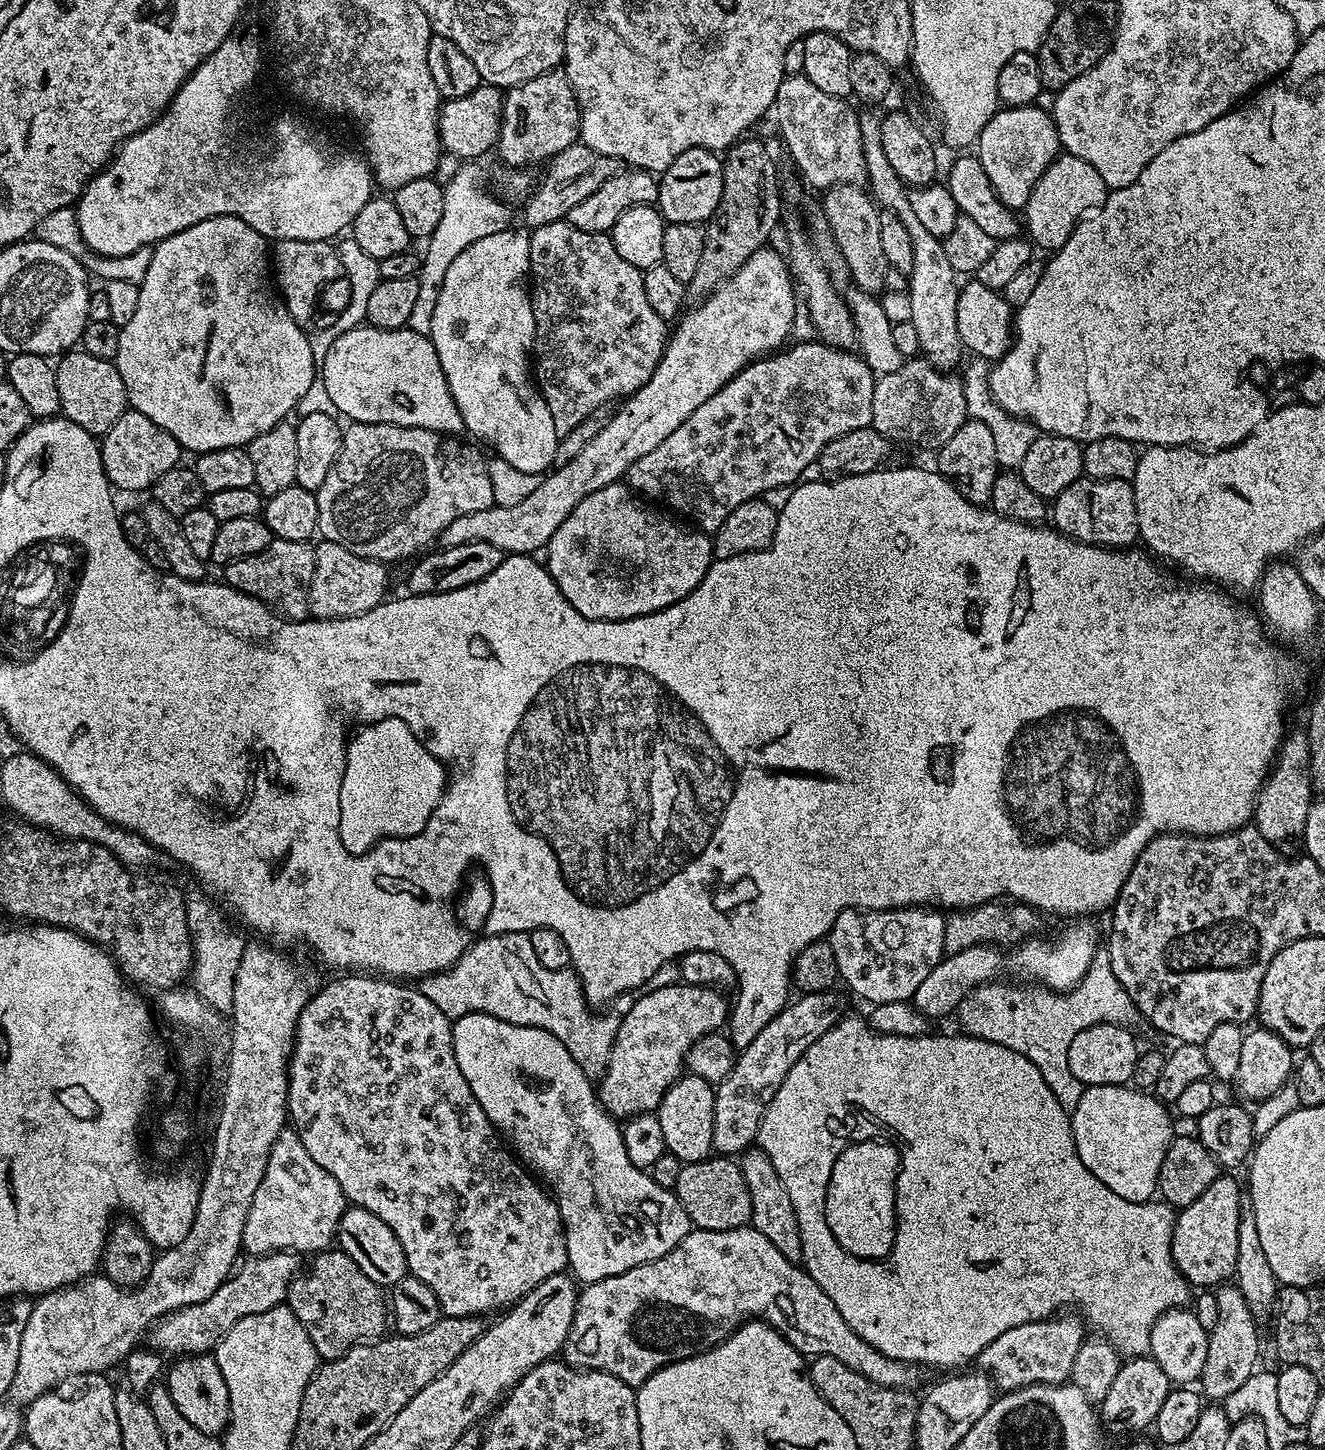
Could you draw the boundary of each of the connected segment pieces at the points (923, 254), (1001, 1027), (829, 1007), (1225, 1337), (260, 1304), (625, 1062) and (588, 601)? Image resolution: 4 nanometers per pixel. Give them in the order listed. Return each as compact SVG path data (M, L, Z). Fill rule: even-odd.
M868 110L860 116L862 132L862 154L866 158L867 191L883 211L892 212L906 226L906 234L910 234L910 243L914 250L914 266L907 273L908 297L910 298L910 320L914 331L918 334L920 351L923 359L927 360L937 370L952 370L960 360L962 345L958 334L958 321L955 308L958 306L960 288L956 280L958 273L946 258L944 241L941 237L930 234L918 222L914 209L910 206L909 191L894 174L894 166L890 166L885 151L882 150L882 130L880 116L875 111Z
M1097 951L1095 958L1090 962L1090 970L1086 970L1084 977L1068 992L1054 992L1051 988L1029 986L1024 982L996 983L1000 982L978 984L962 998L958 1009L960 1024L964 1027L961 1029L969 1036L986 1042L994 1042L998 1046L1006 1046L1010 1050L1030 1058L1030 1062L1034 1062L1034 1066L1038 1066L1038 1074L1042 1074L1042 1078L1046 1078L1046 1086L1050 1086L1054 1098L1058 1098L1062 1107L1070 1110L1074 1106L1078 1106L1078 1098L1082 1098L1086 1085L1078 1082L1078 1078L1074 1078L1074 1074L1070 1074L1068 1065L1070 1042L1074 1042L1075 1036L1082 1034L1082 1030L1086 1030L1090 1026L1099 1024L1123 1024L1126 1026L1130 1024L1130 1020L1138 1020L1140 1016L1130 994L1126 994L1122 982L1118 982L1118 978L1114 978L1114 970L1110 966L1107 951Z
M836 990L809 992L801 995L801 1000L793 999L769 1024L762 1026L758 1038L754 1038L750 1046L739 1049L730 1074L715 1085L712 1147L719 1155L735 1157L750 1148L759 1137L760 1123L768 1104L778 1086L782 1086L786 1074L790 1074L794 1062L798 1062L798 1058L802 1058L802 1054L806 1054L806 1050L810 1050L810 1046L845 1015L844 1000L838 993Z
M1225 1282L1214 1293L1218 1304L1218 1319L1214 1330L1208 1333L1206 1364L1202 1368L1198 1388L1209 1401L1223 1402L1258 1370L1259 1364L1256 1363L1260 1360L1260 1332L1256 1329L1258 1317L1252 1313L1250 1306L1246 1306L1246 1298L1242 1298L1242 1290L1235 1283Z
M271 1252L249 1259L249 1264L241 1263L234 1275L218 1286L218 1290L214 1290L206 1302L179 1308L177 1312L171 1312L169 1316L156 1321L146 1333L147 1347L164 1358L211 1353L220 1339L242 1318L281 1307L287 1301L288 1287L302 1268L300 1260L301 1257L295 1252Z
M675 982L664 984L653 992L645 991L628 1008L628 1013L620 1016L620 1025L614 1038L612 1047L612 1061L608 1063L608 1070L598 1080L598 1101L601 1107L615 1118L627 1118L655 1113L660 1107L666 1090L674 1081L679 1080L686 1068L686 1053L698 1038L706 1034L723 1029L730 1016L729 1001L724 1001L725 993L713 987L703 988L693 984Z
M617 482L582 498L554 531L546 547L546 567L578 614L591 620L654 614L686 598L706 578L714 559L709 533L683 528L679 519L647 506L652 507L627 483Z

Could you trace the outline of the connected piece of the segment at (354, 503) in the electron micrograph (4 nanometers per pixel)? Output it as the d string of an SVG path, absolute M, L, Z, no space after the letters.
M349 423L344 428L342 450L334 466L330 466L326 482L322 482L315 492L319 535L368 560L389 562L423 553L439 541L440 532L446 530L454 518L462 518L462 514L474 514L494 505L494 489L490 486L490 474L487 473L488 460L475 448L477 445L472 444L463 444L460 438L452 434L421 428Z

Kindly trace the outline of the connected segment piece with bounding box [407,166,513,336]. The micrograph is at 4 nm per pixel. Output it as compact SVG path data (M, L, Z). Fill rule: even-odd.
M460 166L444 184L444 205L442 218L438 221L438 230L427 237L428 249L422 252L422 263L418 273L418 299L414 301L414 310L410 313L407 327L418 334L431 336L434 322L434 306L438 306L438 294L442 290L442 282L446 278L446 270L450 270L450 262L466 250L478 238L486 238L486 234L504 232L513 223L512 212L499 195L491 196L488 192L480 192L480 172L476 166Z

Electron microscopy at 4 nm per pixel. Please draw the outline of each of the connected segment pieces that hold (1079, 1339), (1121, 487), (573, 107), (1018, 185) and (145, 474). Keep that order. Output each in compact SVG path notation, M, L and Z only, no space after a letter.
M1057 1314L1046 1320L1035 1320L1026 1322L1022 1326L1014 1326L1014 1330L1006 1330L1006 1334L998 1334L990 1346L982 1349L978 1357L979 1371L986 1374L987 1379L1001 1393L1014 1392L1019 1388L1026 1388L1031 1384L1062 1384L1071 1377L1078 1361L1082 1356L1082 1349L1085 1347L1084 1332L1086 1328L1079 1319L1071 1320L1071 1315Z
M1081 478L1074 481L1066 490L1059 492L1050 504L1050 520L1057 532L1084 544L1097 544L1099 548L1127 549L1137 543L1140 527L1134 506L1134 490L1127 480L1093 480Z
M563 71L538 74L538 78L507 89L503 97L500 137L496 139L495 151L500 152L507 167L524 170L529 167L527 164L542 164L580 140L580 107Z
M1031 103L1021 108L1001 107L994 118L986 122L978 141L978 155L994 194L1013 210L1024 209L1038 178L1062 152L1051 111L1044 109L1043 112L1036 107L1040 106Z
M126 410L114 426L99 441L100 457L104 473L113 489L121 488L124 492L140 492L151 489L166 470L181 463L182 449L180 443L166 430L156 428L146 414Z

